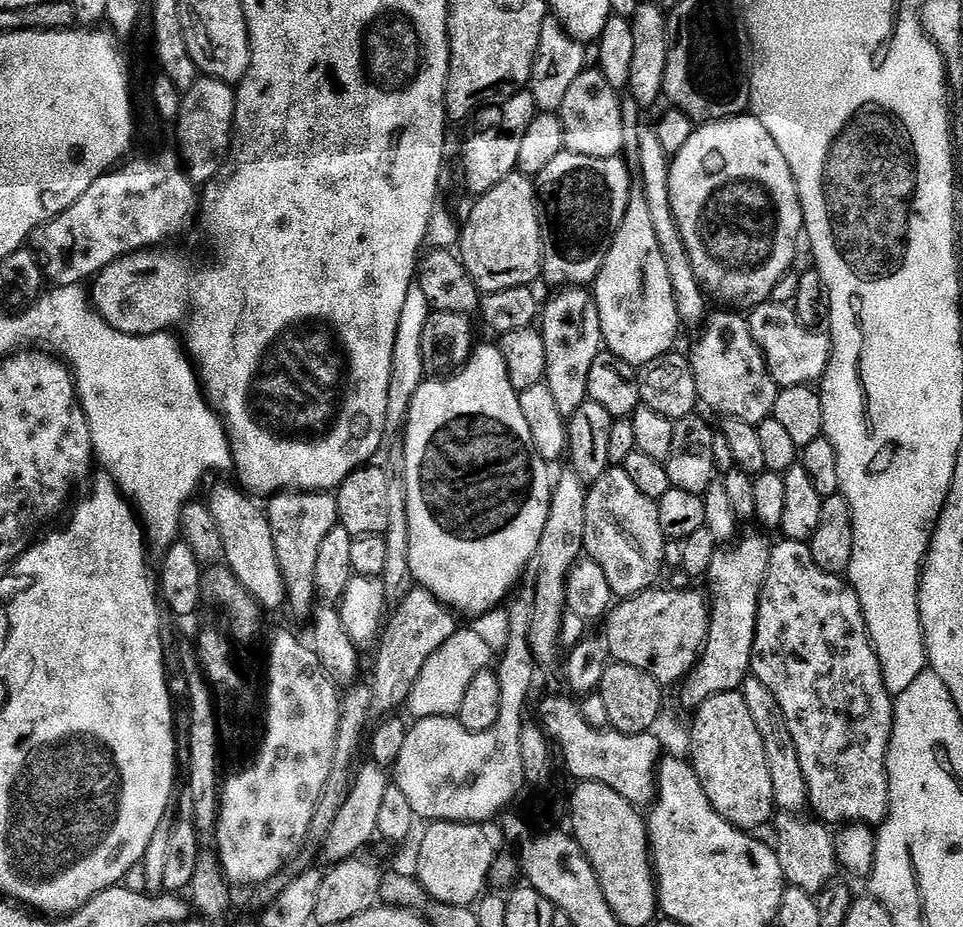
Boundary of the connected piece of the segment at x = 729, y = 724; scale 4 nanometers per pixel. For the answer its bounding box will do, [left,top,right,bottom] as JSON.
[689,691,773,830]

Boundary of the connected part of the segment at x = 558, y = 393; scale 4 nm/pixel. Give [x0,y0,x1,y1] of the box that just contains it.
[538,286,603,418]

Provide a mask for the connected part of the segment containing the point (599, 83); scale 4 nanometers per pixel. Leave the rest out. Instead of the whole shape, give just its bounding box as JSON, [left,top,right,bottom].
[558,66,624,158]

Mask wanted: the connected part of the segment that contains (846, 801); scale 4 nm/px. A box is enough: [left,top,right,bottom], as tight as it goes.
[751,538,894,826]

